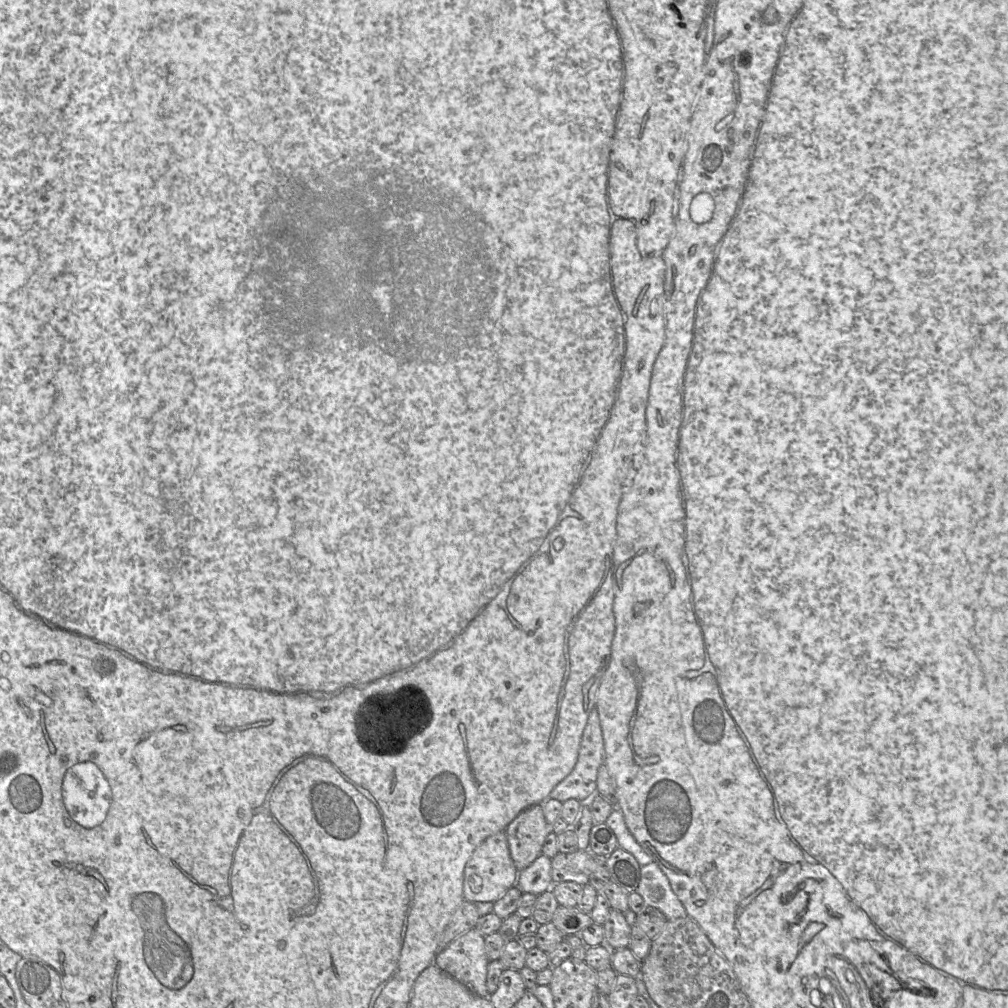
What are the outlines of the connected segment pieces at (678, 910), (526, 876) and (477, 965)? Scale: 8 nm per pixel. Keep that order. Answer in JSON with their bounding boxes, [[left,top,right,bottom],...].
[[635,861,687,921],[516,854,553,895],[434,929,489,997]]

